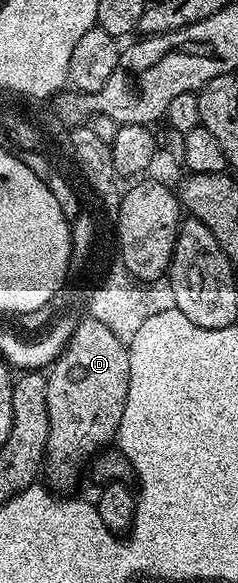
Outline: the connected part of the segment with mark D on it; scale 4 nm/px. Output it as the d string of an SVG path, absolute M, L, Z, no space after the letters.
M83 319L76 327L67 346L47 373L49 403L49 439L45 458L45 481L52 490L71 491L79 481L79 465L86 466L114 437L120 436L121 419L125 415L129 395L129 355L127 347L100 320Z

